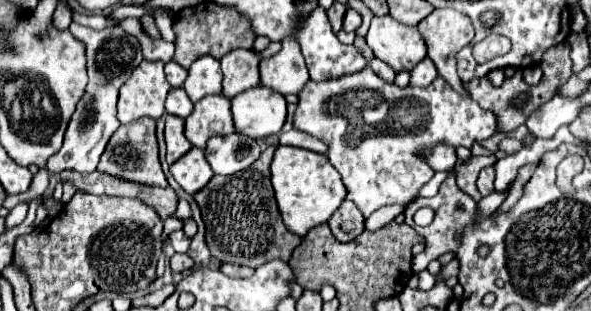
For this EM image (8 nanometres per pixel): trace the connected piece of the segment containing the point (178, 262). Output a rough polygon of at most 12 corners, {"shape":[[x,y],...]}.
{"shape":[[175,253],[169,265],[175,273],[187,271],[193,267],[189,255]]}

